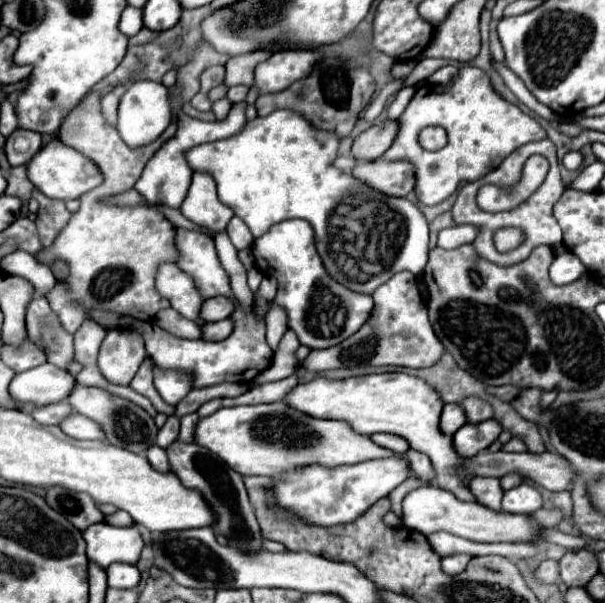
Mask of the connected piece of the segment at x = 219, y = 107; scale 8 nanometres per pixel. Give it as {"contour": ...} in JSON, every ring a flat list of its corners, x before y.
{"contour":[[224,97,212,104,212,111,216,115,216,119,221,121,225,119,232,107,232,103,227,97]]}

